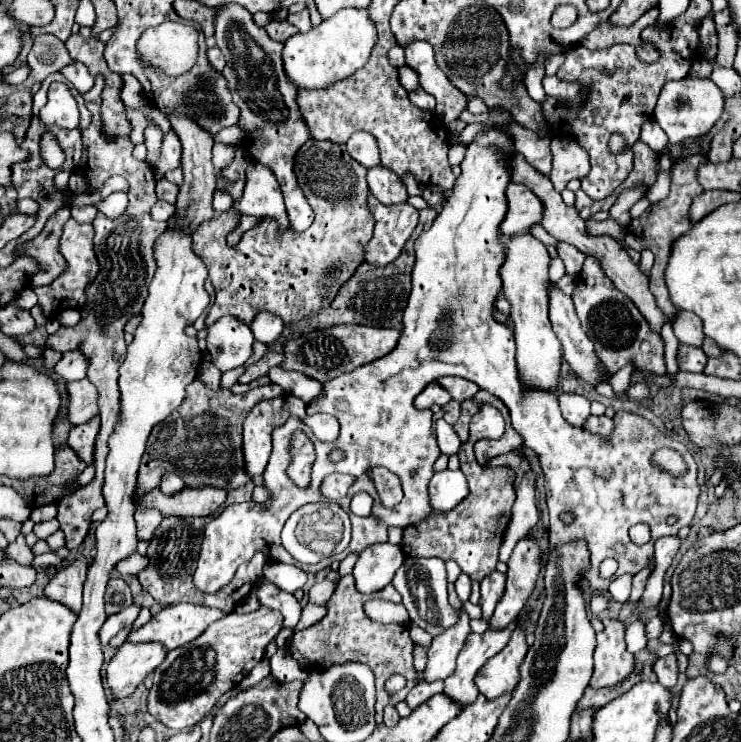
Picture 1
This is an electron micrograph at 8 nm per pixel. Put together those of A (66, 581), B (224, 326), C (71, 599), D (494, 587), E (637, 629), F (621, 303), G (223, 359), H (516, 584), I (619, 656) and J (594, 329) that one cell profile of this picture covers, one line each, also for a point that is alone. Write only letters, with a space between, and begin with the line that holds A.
A C
B G
D
E
F J
H
I

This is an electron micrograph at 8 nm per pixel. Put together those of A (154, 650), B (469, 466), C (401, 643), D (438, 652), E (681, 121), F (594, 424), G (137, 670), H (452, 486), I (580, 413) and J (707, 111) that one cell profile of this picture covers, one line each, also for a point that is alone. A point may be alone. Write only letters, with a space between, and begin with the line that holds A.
A G
B
C
D
E J
F
H
I

